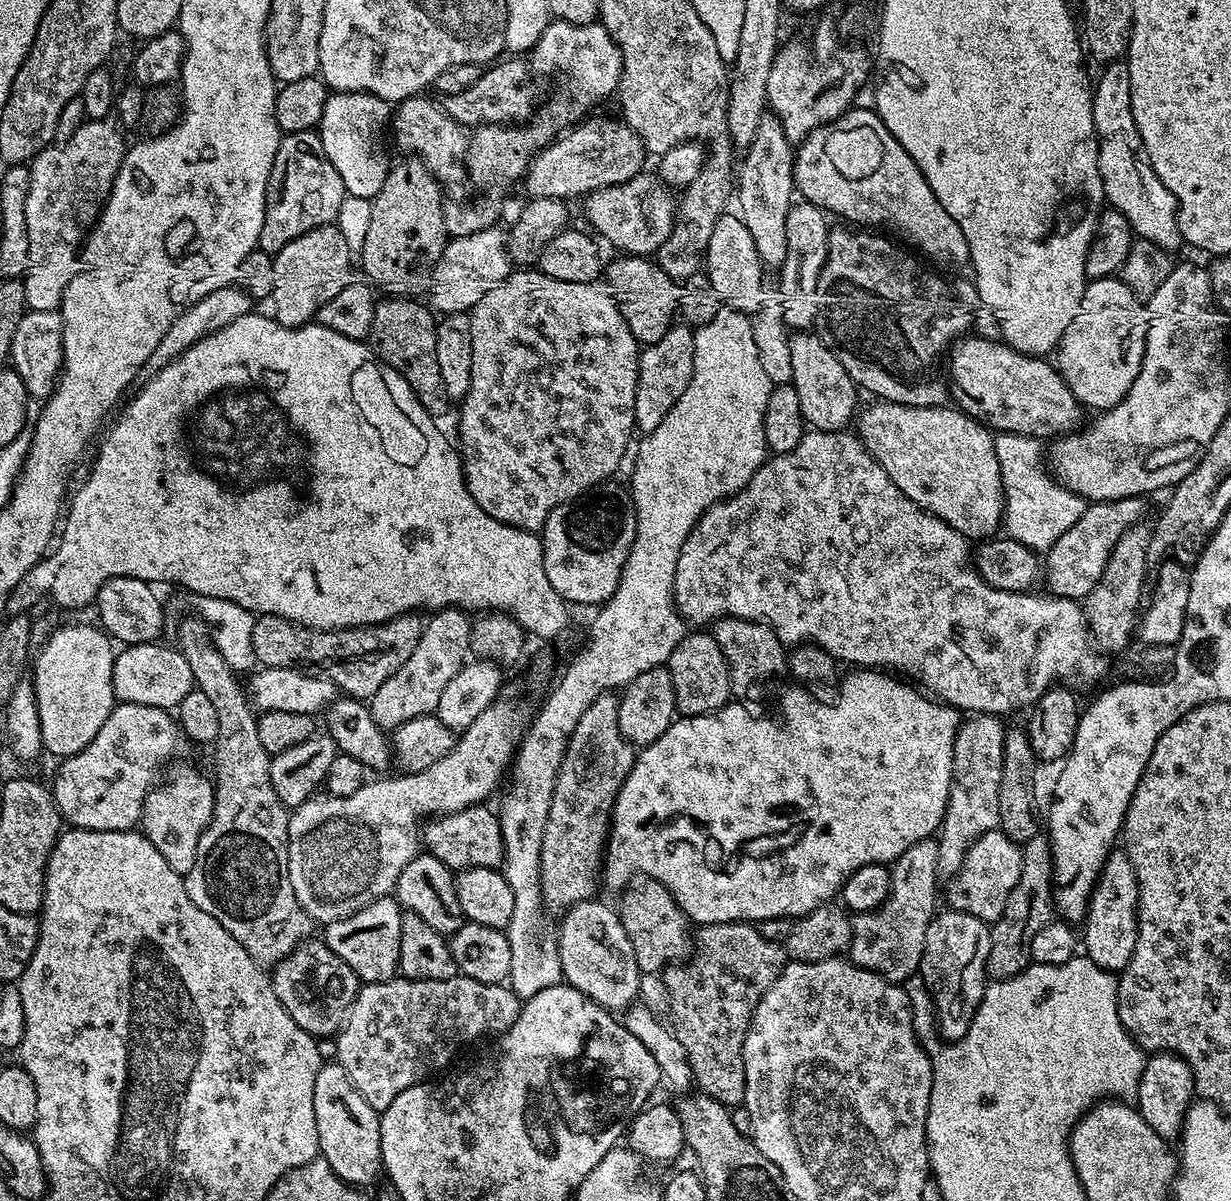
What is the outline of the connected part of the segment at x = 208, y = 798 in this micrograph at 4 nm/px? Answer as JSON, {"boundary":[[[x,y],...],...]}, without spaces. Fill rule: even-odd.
{"boundary":[[[175,764],[167,769],[168,777],[166,772],[144,800],[139,827],[154,850],[158,850],[158,854],[170,862],[170,870],[183,874],[190,870],[190,866],[194,866],[198,838],[202,838],[206,826],[212,821],[216,790],[213,781],[209,777],[207,780],[194,765]]]}

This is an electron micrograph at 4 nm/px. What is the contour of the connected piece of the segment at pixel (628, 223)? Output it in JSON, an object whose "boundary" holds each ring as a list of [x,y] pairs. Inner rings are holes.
{"boundary":[[[641,174],[625,184],[598,188],[583,201],[584,212],[592,223],[591,231],[601,241],[609,240],[614,247],[633,256],[651,257],[670,238],[676,222],[677,201],[672,200],[669,185],[658,182],[655,175]]]}

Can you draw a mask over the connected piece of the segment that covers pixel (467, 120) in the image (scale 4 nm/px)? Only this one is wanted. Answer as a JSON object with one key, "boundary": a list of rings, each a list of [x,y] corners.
{"boundary":[[[524,58],[501,59],[491,66],[485,67],[480,77],[466,90],[455,92],[443,97],[444,109],[459,124],[465,126],[479,126],[481,124],[515,124],[533,115],[532,99],[536,96],[536,88],[532,85],[533,73],[530,71],[530,64]]]}

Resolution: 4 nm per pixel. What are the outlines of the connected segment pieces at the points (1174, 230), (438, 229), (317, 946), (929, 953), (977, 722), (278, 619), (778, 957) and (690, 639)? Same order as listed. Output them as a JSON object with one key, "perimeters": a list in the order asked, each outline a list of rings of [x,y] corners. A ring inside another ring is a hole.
{"perimeters":[[[[1123,59],[1104,68],[1104,73],[1094,80],[1092,113],[1096,135],[1100,141],[1098,166],[1104,183],[1104,199],[1117,208],[1130,222],[1133,233],[1141,240],[1154,242],[1169,250],[1181,247],[1180,231],[1176,221],[1176,199],[1170,190],[1154,174],[1148,155],[1138,134],[1138,122],[1134,122],[1134,110],[1130,98],[1130,70]]],[[[408,154],[403,158],[389,167],[382,190],[371,201],[364,245],[358,248],[358,264],[381,293],[416,298],[427,293],[434,266],[449,239],[444,229],[446,200],[440,197],[442,188],[436,177],[418,156]]],[[[309,938],[297,946],[286,958],[282,958],[271,969],[270,979],[278,1002],[306,1030],[317,1038],[335,1037],[344,1020],[348,1017],[348,1007],[354,1002],[362,981],[330,950],[323,939]]],[[[951,910],[937,911],[932,917],[930,926],[926,930],[926,946],[922,950],[918,975],[932,995],[934,1005],[934,1028],[939,1039],[944,1042],[961,1040],[970,1030],[970,1022],[974,1018],[977,1006],[980,1005],[981,993],[960,992],[963,984],[974,983],[983,985],[986,980],[986,958],[990,954],[990,934],[991,927],[985,921],[974,918],[968,912],[954,912]]],[[[972,714],[956,729],[952,740],[952,785],[944,821],[935,837],[938,846],[937,873],[950,878],[960,869],[970,846],[982,834],[997,831],[1000,827],[1000,783],[1004,757],[1005,725],[1001,717],[991,714]]],[[[409,614],[395,616],[393,620],[387,620],[385,624],[371,624],[365,628],[335,628],[334,630],[318,630],[307,628],[301,624],[290,622],[281,616],[257,615],[254,622],[254,654],[257,665],[266,668],[299,668],[302,672],[324,676],[345,697],[354,700],[371,701],[372,695],[414,654],[414,646],[418,646],[418,638],[425,626],[419,615]],[[344,664],[360,664],[352,666],[352,678],[346,682],[336,680],[336,676],[330,678],[332,672],[338,672],[336,668]]],[[[735,920],[697,927],[692,955],[687,960],[664,969],[662,977],[668,991],[666,1012],[667,1015],[672,1015],[670,1029],[682,1042],[683,1049],[689,1056],[695,1087],[703,1095],[715,1097],[717,1102],[727,1106],[743,1105],[744,1091],[748,1089],[742,1058],[744,1039],[758,1002],[776,981],[785,963],[786,949],[781,941],[766,938],[757,930],[755,923]]],[[[692,630],[674,646],[674,654],[670,654],[667,662],[670,678],[674,678],[674,698],[676,699],[676,711],[681,717],[705,716],[707,712],[716,712],[733,699],[732,679],[728,673],[728,663],[718,646],[715,635],[708,630]]]]}

